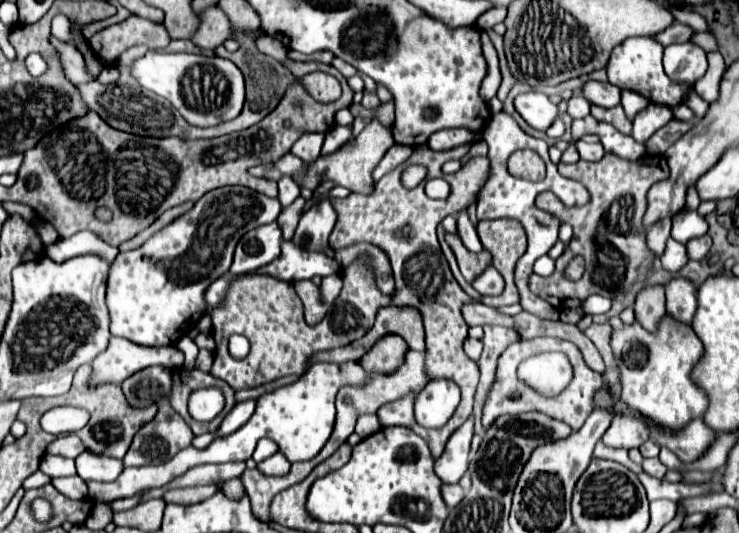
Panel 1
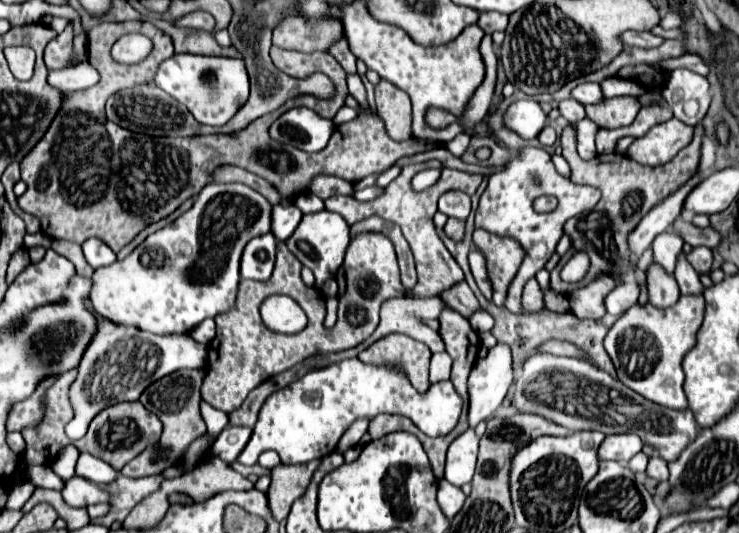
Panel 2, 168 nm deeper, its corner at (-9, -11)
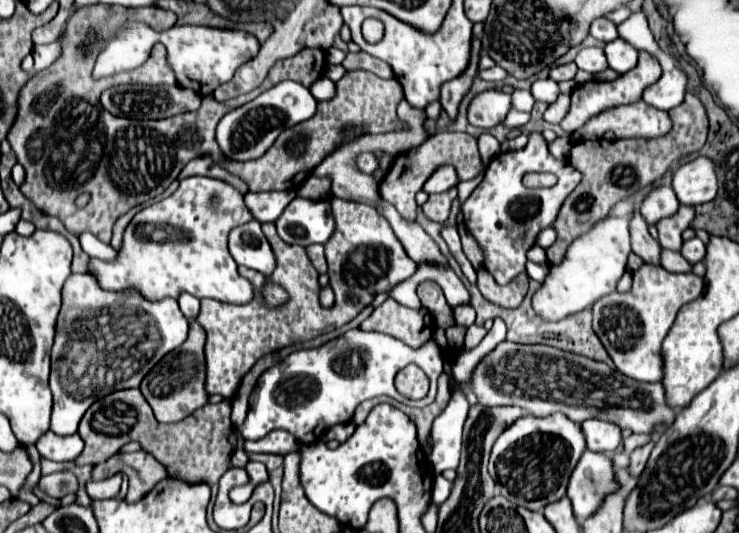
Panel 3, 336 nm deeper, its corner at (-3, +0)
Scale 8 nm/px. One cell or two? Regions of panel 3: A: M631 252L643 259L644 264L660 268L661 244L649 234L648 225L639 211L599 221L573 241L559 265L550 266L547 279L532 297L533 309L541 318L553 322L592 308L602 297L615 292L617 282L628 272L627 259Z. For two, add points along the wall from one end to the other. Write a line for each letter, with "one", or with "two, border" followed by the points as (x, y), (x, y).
A: two, border (634, 214), (629, 223), (629, 241), (632, 251)

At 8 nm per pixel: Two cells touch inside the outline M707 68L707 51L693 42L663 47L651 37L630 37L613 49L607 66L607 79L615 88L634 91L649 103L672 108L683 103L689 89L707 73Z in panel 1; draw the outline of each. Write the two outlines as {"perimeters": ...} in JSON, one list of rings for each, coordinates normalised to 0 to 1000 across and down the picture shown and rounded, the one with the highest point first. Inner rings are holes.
{"perimeters":[[[[853,69],[829,92],[821,124],[821,148],[827,159],[840,169],[853,169],[869,178],[878,193],[916,201],[924,193],[938,158],[909,152],[901,141],[897,124],[897,88],[890,75],[881,69]]],[[[938,79],[907,84],[897,96],[897,124],[909,152],[939,158],[957,137],[957,96]]]]}

